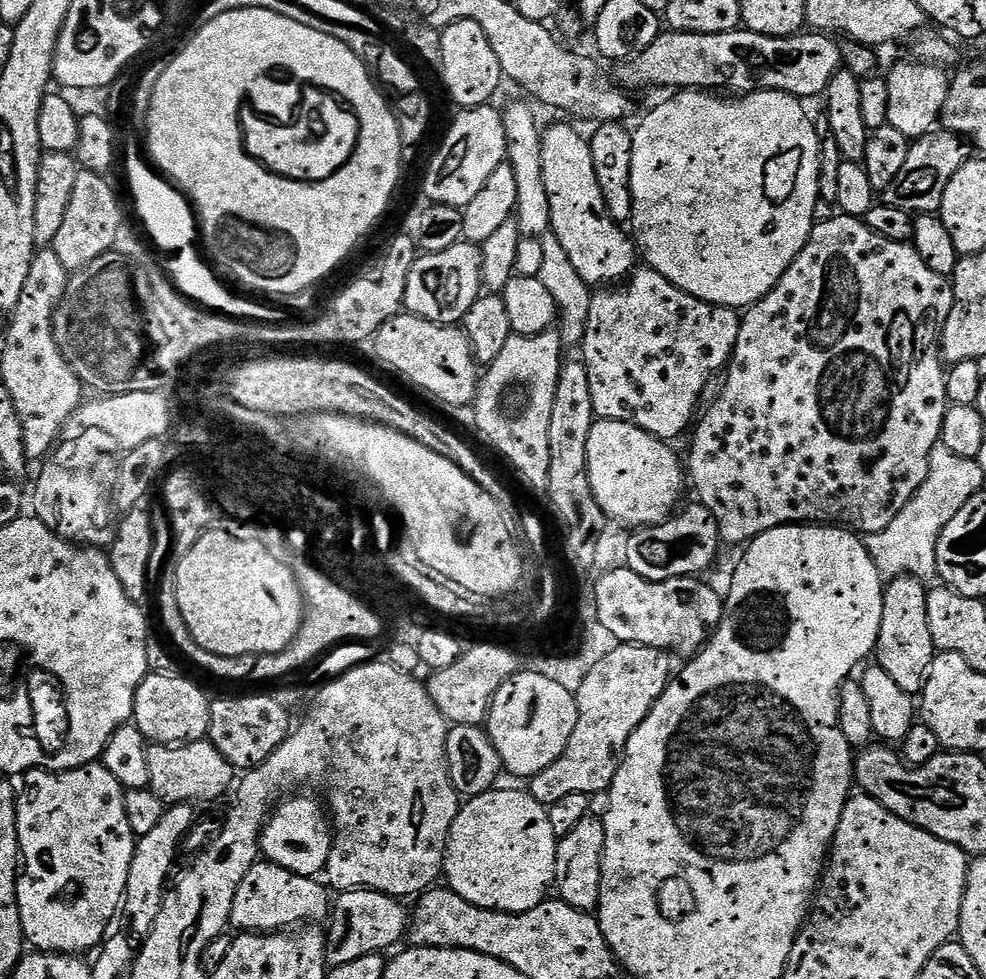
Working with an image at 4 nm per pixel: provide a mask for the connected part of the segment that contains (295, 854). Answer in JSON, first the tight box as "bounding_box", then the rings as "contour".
{"bounding_box":[260,794,334,878],"contour":[[[296,794],[285,799],[269,815],[260,833],[260,851],[265,861],[282,866],[294,874],[313,878],[319,877],[319,872],[323,873],[327,869],[334,828],[325,805],[317,800],[311,800],[308,794]]]}

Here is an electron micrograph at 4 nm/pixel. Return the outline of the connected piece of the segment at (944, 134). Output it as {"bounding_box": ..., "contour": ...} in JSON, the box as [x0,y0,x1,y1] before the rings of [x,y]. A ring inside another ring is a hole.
{"bounding_box":[883,130,970,214],"contour":[[[933,130],[928,135],[921,136],[919,140],[913,143],[910,154],[906,157],[906,163],[902,166],[898,178],[894,178],[894,182],[890,182],[890,186],[883,189],[883,203],[898,206],[898,210],[906,210],[913,214],[939,213],[942,206],[942,194],[946,194],[946,186],[950,186],[950,178],[954,178],[954,174],[958,174],[958,170],[962,170],[962,166],[970,158],[968,148],[970,149],[969,141],[947,130]]]}

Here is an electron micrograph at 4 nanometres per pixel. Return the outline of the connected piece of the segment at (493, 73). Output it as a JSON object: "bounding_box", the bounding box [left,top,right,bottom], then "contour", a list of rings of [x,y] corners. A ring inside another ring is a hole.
{"bounding_box":[438,21,502,109],"contour":[[[458,21],[443,29],[440,36],[441,66],[438,72],[444,75],[444,84],[453,102],[460,104],[461,109],[487,105],[502,83],[498,57],[494,54],[487,33],[477,22]]]}

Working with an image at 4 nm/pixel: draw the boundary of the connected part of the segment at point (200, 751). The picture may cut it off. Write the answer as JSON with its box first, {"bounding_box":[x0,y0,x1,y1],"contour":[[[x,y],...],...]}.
{"bounding_box":[148,738,238,806],"contour":[[[207,738],[179,743],[175,746],[153,743],[148,750],[148,761],[150,762],[148,787],[152,789],[154,794],[158,794],[158,798],[162,798],[165,805],[168,806],[174,804],[199,806],[199,804],[208,804],[211,800],[220,800],[227,792],[229,795],[233,791],[234,781],[238,776],[237,769],[233,768],[230,762],[226,762],[226,758],[222,758],[220,751]]]}

